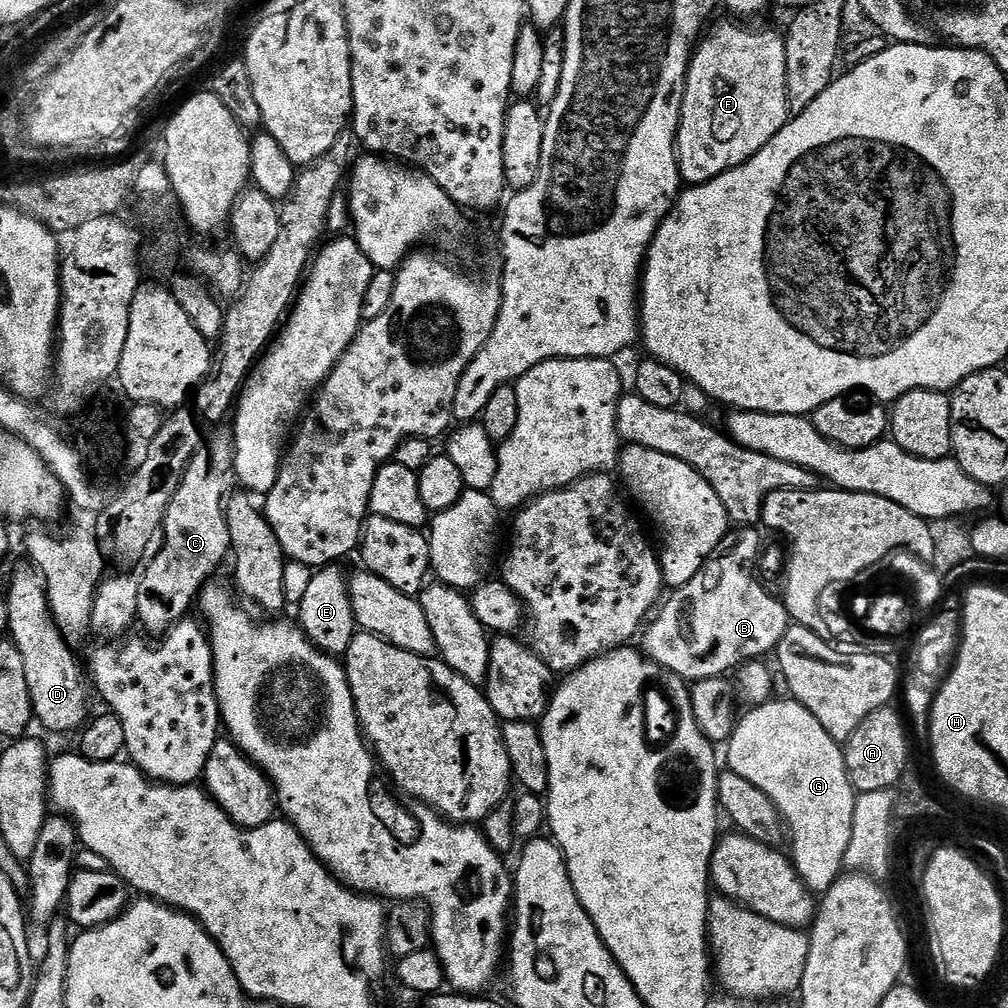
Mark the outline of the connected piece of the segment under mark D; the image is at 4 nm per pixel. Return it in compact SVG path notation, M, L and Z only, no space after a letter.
M27 567L13 574L12 585L6 589L7 635L19 650L24 663L35 719L40 719L41 726L48 732L75 733L83 729L90 719L88 707L92 704L92 696L94 700L94 692L85 669L76 665L76 660L68 649L71 647L66 643L56 620L52 617L52 607L48 605L48 593L44 591L44 581L40 573L35 567Z

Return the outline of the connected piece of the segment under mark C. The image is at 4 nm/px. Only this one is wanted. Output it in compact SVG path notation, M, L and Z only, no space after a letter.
M227 431L224 432L218 433L213 440L211 437L206 447L196 452L186 466L182 482L166 506L160 549L158 544L156 557L154 552L147 561L149 564L144 576L139 577L136 620L149 632L149 637L159 638L185 619L200 584L206 583L208 576L215 574L216 567L224 559L229 559L232 543L224 509L233 491L232 484L234 488L237 479L236 473L232 471L232 437Z

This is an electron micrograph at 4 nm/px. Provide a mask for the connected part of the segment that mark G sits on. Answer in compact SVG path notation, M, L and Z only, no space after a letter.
M773 698L766 704L755 705L755 707L751 709L753 712L746 713L744 717L741 715L739 719L735 721L732 736L726 742L726 749L728 748L728 764L726 764L726 768L727 771L738 774L739 777L753 783L754 786L756 786L758 790L762 790L763 794L766 794L774 806L777 807L786 829L787 839L790 842L792 839L790 859L792 865L796 867L796 873L802 878L802 882L813 894L823 894L827 892L829 886L845 871L846 865L844 859L846 858L846 850L850 846L850 834L854 826L854 810L856 809L858 793L856 789L852 787L852 783L848 777L843 747L841 747L834 738L830 738L830 734L826 734L826 730L822 730L822 722L818 722L818 718L814 718L814 714L810 714L810 710L806 710L806 706L802 706L794 698L787 699L788 700L779 700L779 698Z

